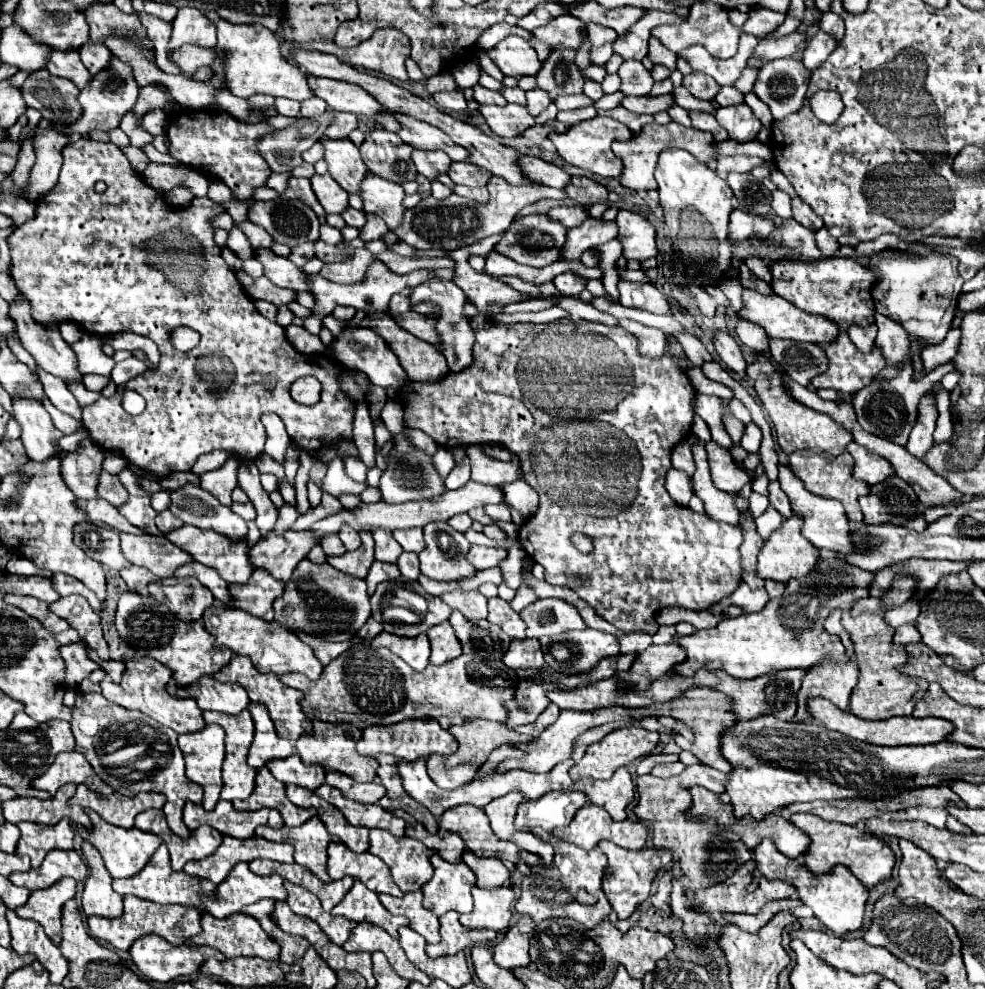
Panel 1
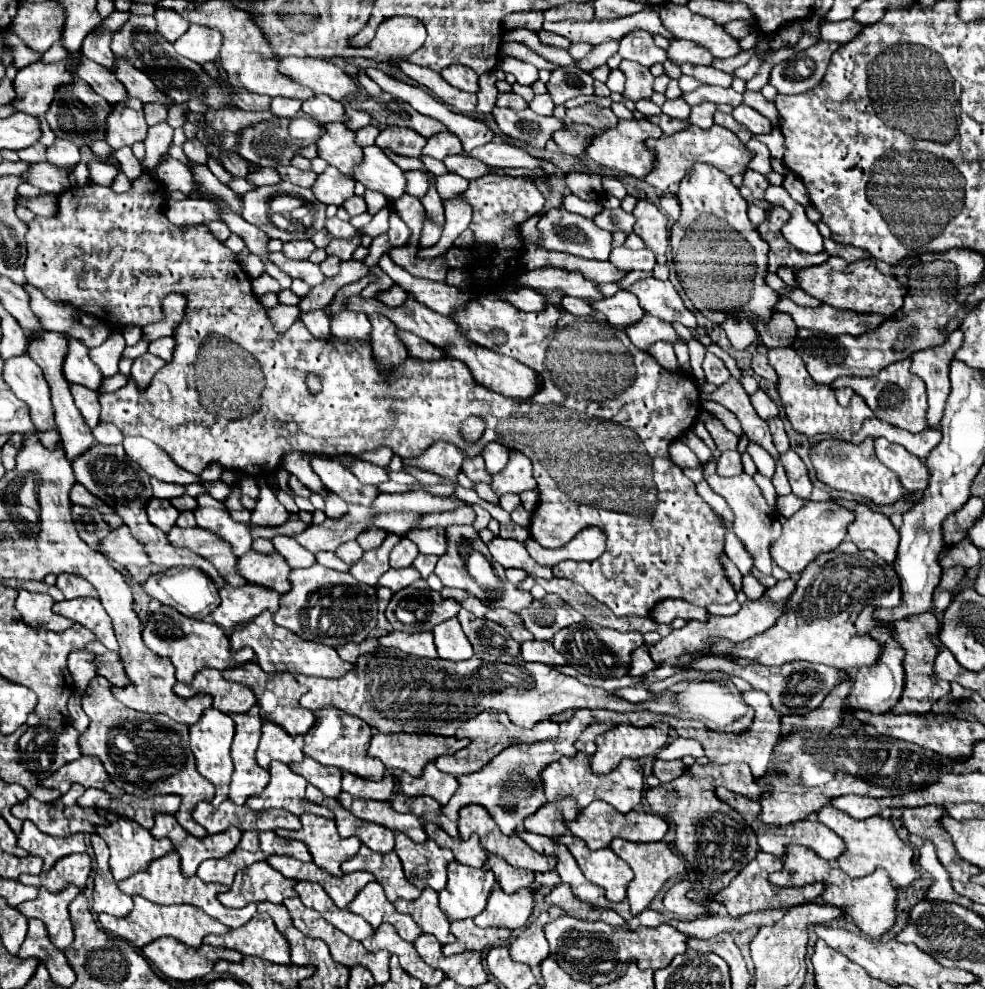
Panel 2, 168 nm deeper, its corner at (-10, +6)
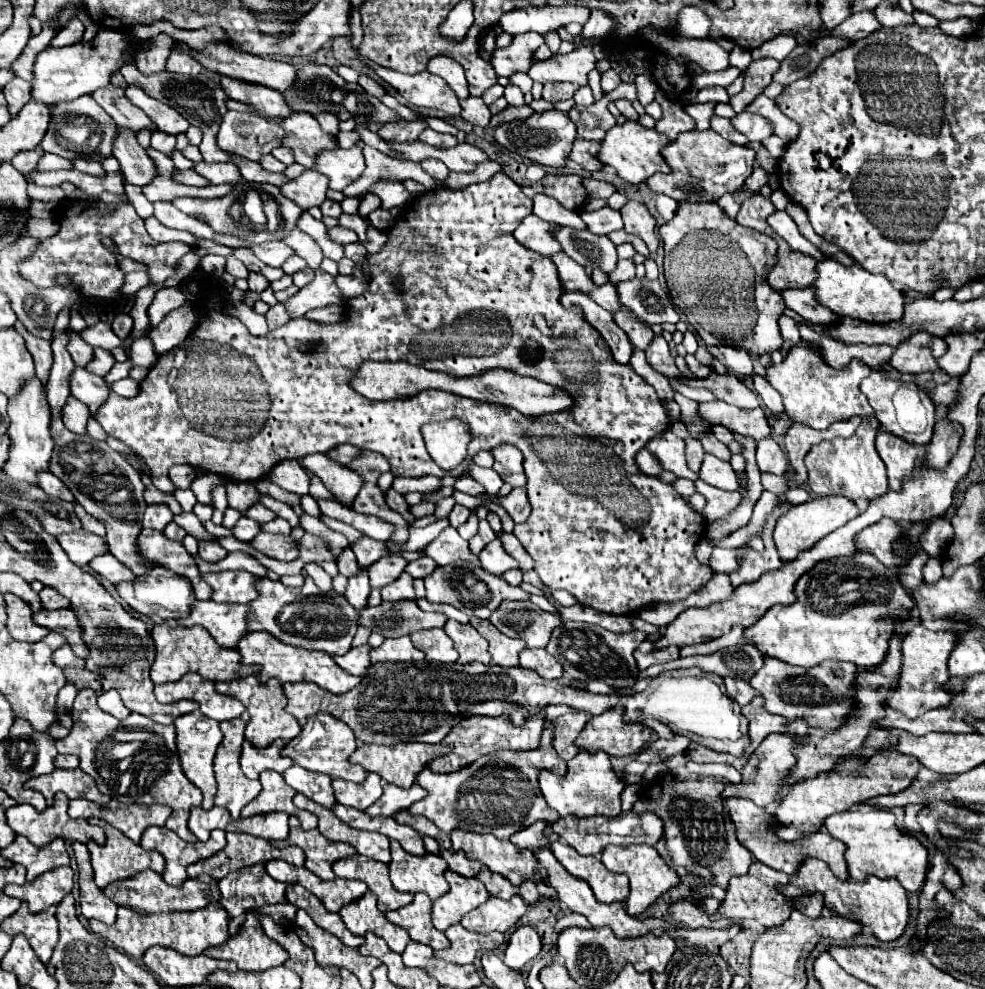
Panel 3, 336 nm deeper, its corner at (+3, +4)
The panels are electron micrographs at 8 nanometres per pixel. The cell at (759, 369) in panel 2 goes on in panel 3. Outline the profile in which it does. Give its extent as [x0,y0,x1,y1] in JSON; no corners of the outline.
[754,376,784,412]

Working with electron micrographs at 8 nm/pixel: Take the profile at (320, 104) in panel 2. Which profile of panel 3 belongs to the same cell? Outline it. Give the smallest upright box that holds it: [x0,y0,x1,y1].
[314,112,340,136]

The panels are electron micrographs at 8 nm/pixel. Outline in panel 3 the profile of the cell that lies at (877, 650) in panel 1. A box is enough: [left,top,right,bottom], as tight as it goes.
[888,624,956,718]

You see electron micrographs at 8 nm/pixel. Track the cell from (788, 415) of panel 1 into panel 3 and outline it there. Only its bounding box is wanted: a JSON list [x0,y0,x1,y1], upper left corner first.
[766,342,872,430]

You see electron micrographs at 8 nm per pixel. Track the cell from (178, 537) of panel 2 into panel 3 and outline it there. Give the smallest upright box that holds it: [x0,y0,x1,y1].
[138,528,210,600]

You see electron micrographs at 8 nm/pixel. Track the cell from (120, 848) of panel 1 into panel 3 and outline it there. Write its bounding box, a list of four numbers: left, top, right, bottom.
[88,824,164,888]

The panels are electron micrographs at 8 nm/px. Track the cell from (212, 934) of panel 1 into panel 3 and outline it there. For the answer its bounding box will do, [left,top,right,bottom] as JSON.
[204,912,288,972]

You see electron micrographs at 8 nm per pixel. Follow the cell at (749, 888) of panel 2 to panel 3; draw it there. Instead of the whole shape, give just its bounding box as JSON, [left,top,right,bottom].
[718,862,824,928]

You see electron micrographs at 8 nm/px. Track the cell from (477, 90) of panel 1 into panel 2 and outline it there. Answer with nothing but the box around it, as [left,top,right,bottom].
[497,94,529,110]

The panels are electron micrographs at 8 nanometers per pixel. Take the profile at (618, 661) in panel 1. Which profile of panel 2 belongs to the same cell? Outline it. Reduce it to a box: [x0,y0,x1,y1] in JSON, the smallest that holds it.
[631,644,659,676]

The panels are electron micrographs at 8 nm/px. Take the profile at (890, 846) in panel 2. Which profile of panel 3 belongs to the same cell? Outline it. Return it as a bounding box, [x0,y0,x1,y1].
[822,804,928,892]

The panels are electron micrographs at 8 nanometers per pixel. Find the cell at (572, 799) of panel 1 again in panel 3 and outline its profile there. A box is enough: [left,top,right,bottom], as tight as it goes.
[510,822,550,850]

